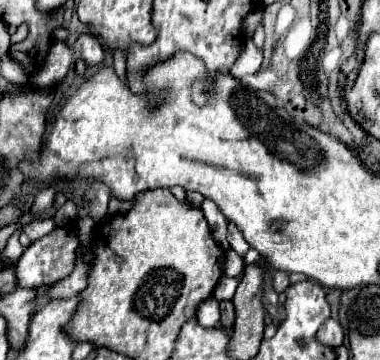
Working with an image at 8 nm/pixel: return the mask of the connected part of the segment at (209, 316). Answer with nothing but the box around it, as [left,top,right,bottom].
[198,297,220,329]

